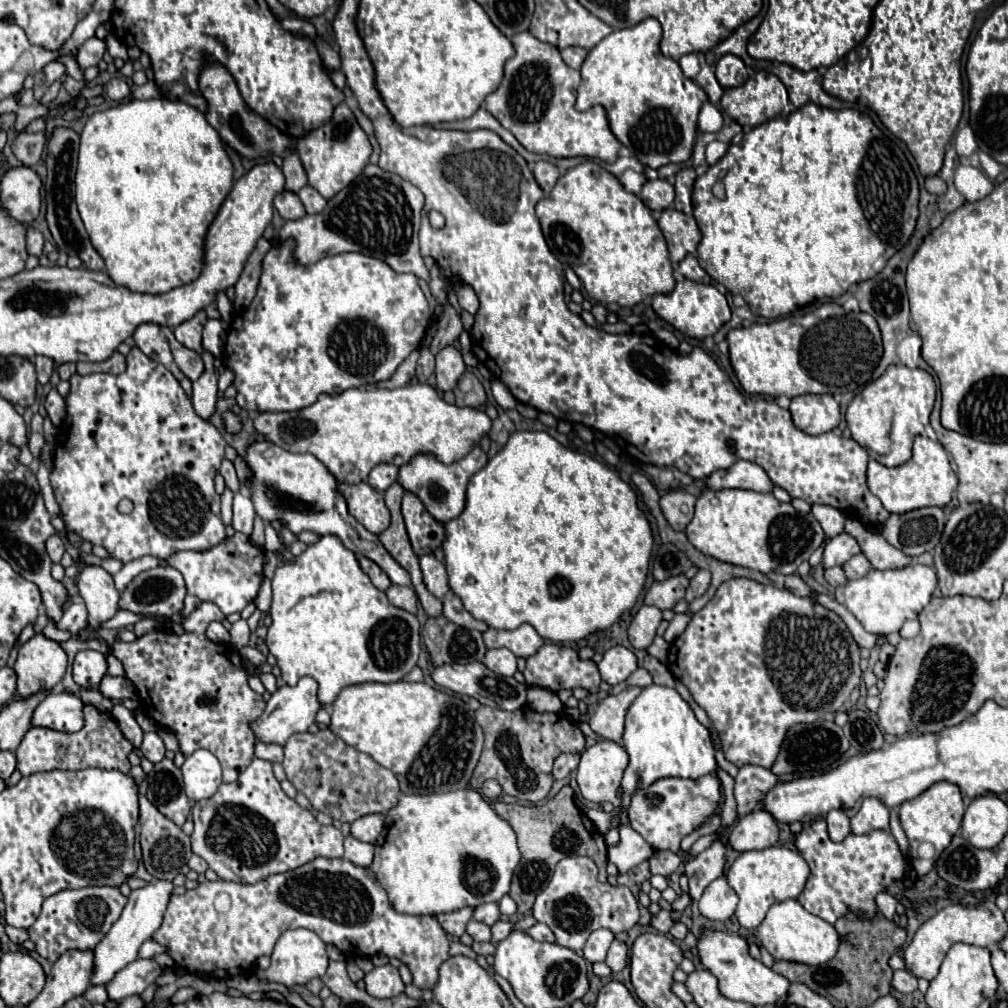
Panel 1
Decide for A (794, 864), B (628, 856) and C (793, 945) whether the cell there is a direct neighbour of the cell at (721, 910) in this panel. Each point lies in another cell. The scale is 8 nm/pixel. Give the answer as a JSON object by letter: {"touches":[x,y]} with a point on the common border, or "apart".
{"A":{"touches":[734,892]},"B":"apart","C":"apart"}

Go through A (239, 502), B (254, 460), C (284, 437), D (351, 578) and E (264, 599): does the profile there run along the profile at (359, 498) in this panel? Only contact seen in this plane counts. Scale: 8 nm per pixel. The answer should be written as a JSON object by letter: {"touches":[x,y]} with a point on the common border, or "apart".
{"A":"apart","B":{"touches":[352,514]},"C":{"touches":[352,484]},"D":"apart","E":"apart"}

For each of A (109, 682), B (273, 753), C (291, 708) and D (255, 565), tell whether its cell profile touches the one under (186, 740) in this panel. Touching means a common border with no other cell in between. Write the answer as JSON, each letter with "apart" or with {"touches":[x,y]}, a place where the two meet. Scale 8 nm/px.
{"A":{"touches":[132,684]},"B":{"touches":[253,748]},"C":{"touches":[256,720]},"D":{"touches":[215,603]}}

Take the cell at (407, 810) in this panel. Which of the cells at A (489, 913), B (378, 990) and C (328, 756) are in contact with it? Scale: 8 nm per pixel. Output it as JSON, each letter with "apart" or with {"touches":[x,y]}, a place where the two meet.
{"A":{"touches":[485,902]},"B":"apart","C":{"touches":[394,806]}}

